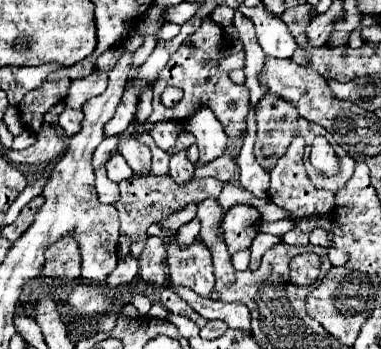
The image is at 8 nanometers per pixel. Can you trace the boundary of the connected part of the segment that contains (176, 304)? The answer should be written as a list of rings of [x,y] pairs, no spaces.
[[[164,287],[162,289],[162,293],[160,293],[160,301],[162,301],[162,305],[170,311],[170,313],[178,313],[178,315],[184,315],[184,317],[190,317],[196,325],[204,325],[206,323],[206,319],[202,319],[194,309],[190,309],[188,307],[188,303],[186,301],[182,301],[180,299],[180,295],[174,291],[174,287]]]

